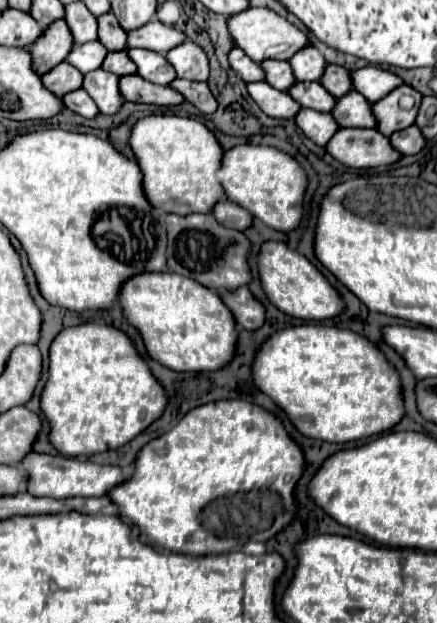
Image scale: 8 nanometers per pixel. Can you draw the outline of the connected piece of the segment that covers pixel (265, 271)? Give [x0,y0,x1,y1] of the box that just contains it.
[259,242,345,320]

